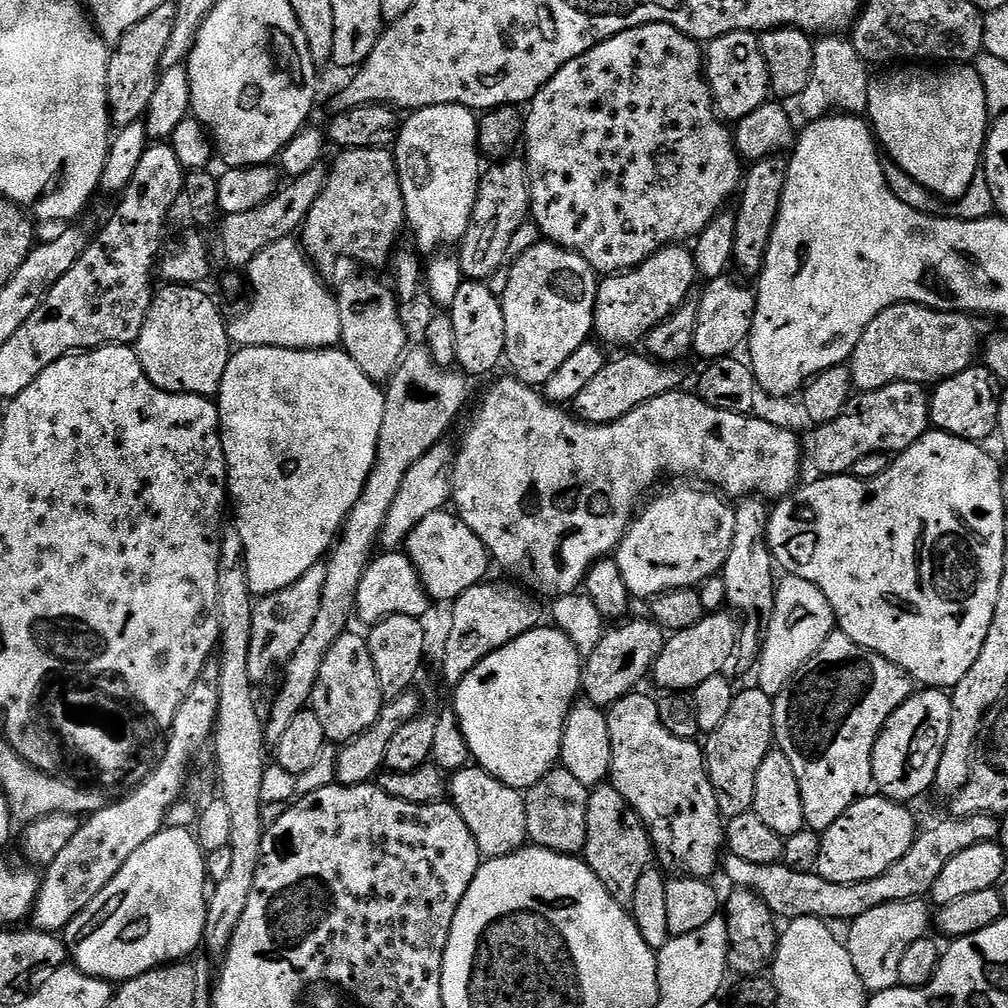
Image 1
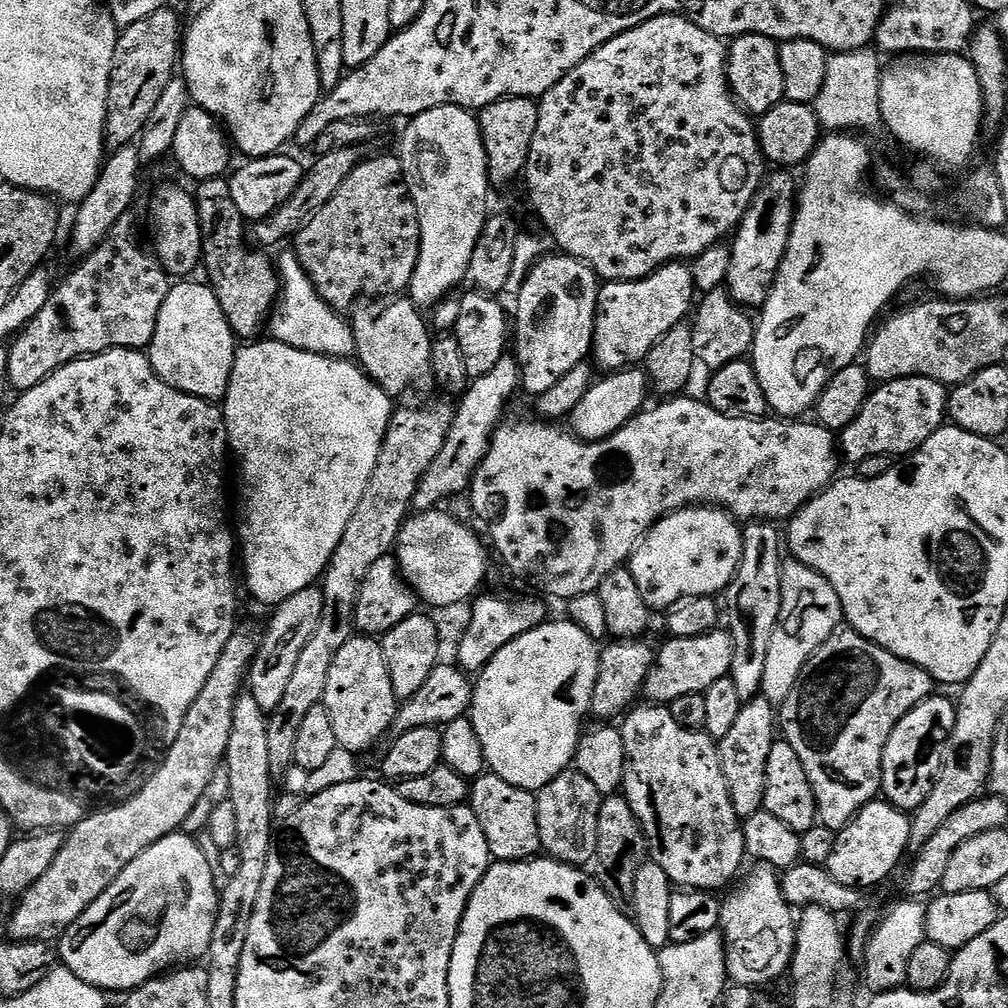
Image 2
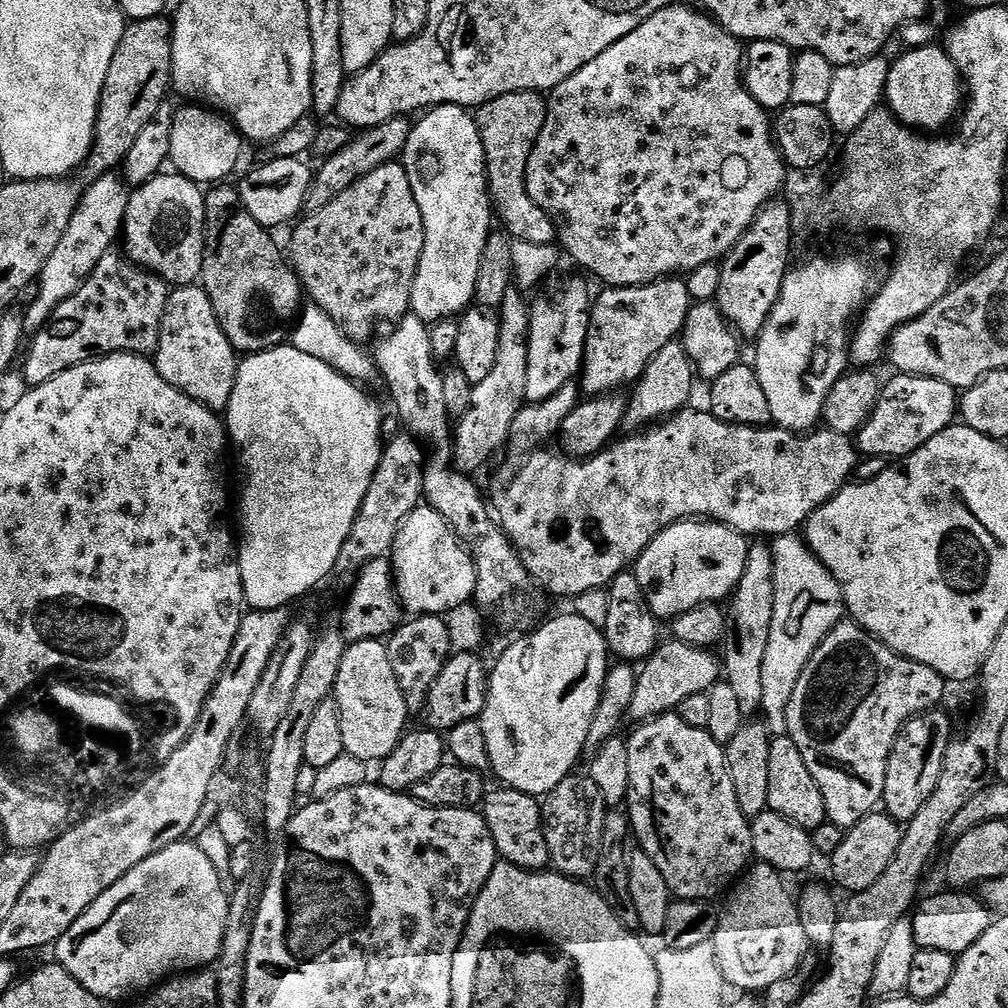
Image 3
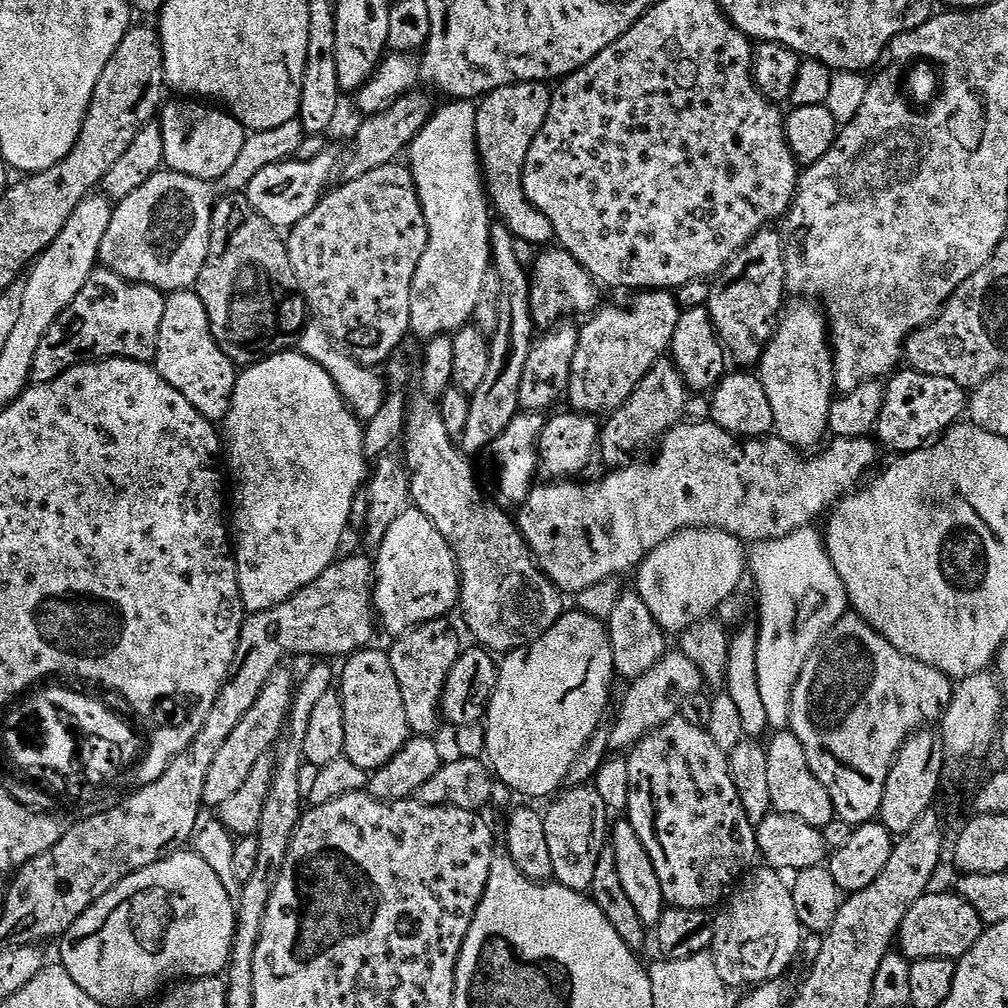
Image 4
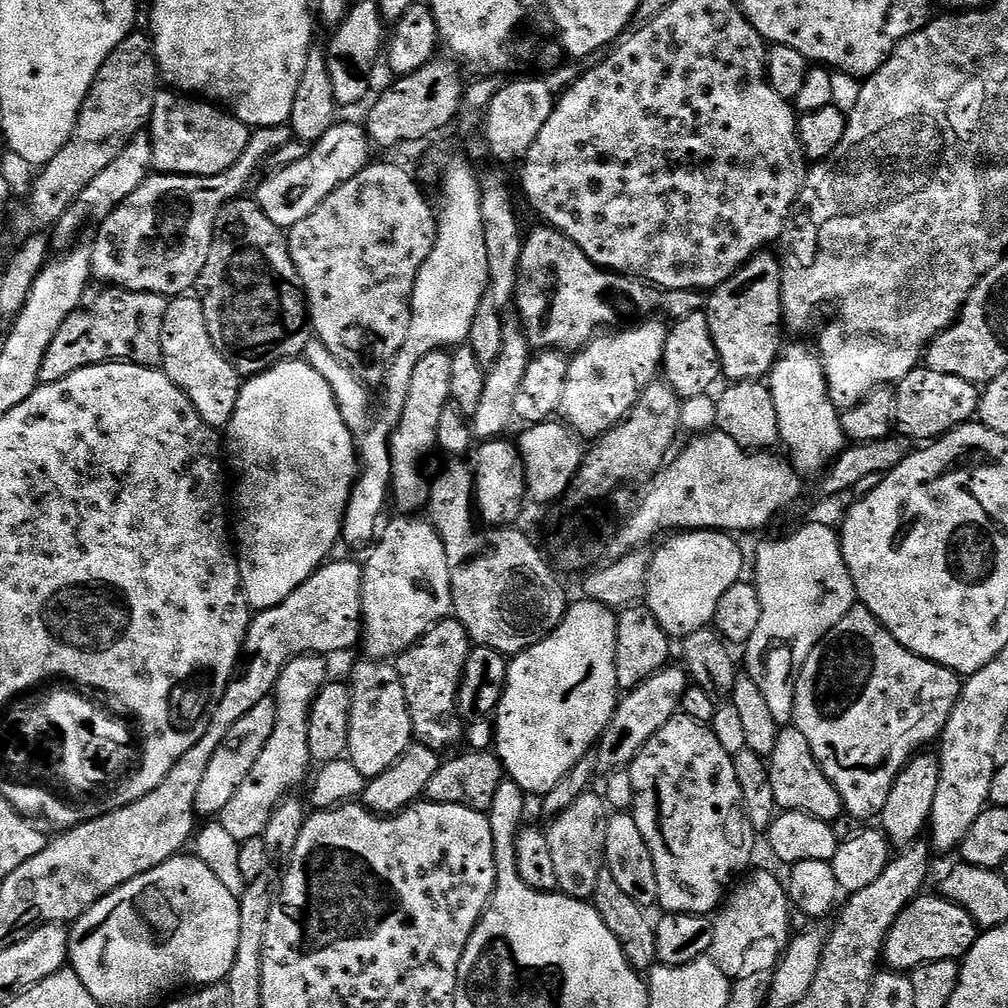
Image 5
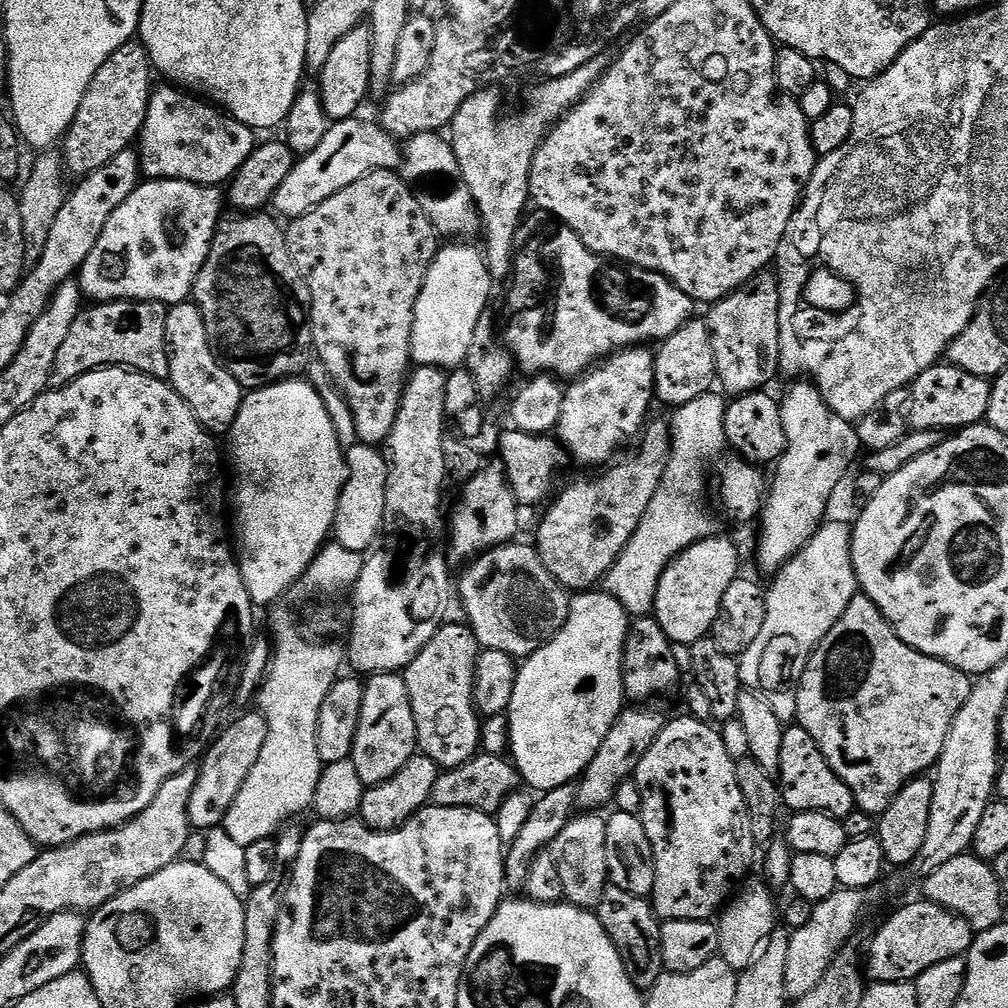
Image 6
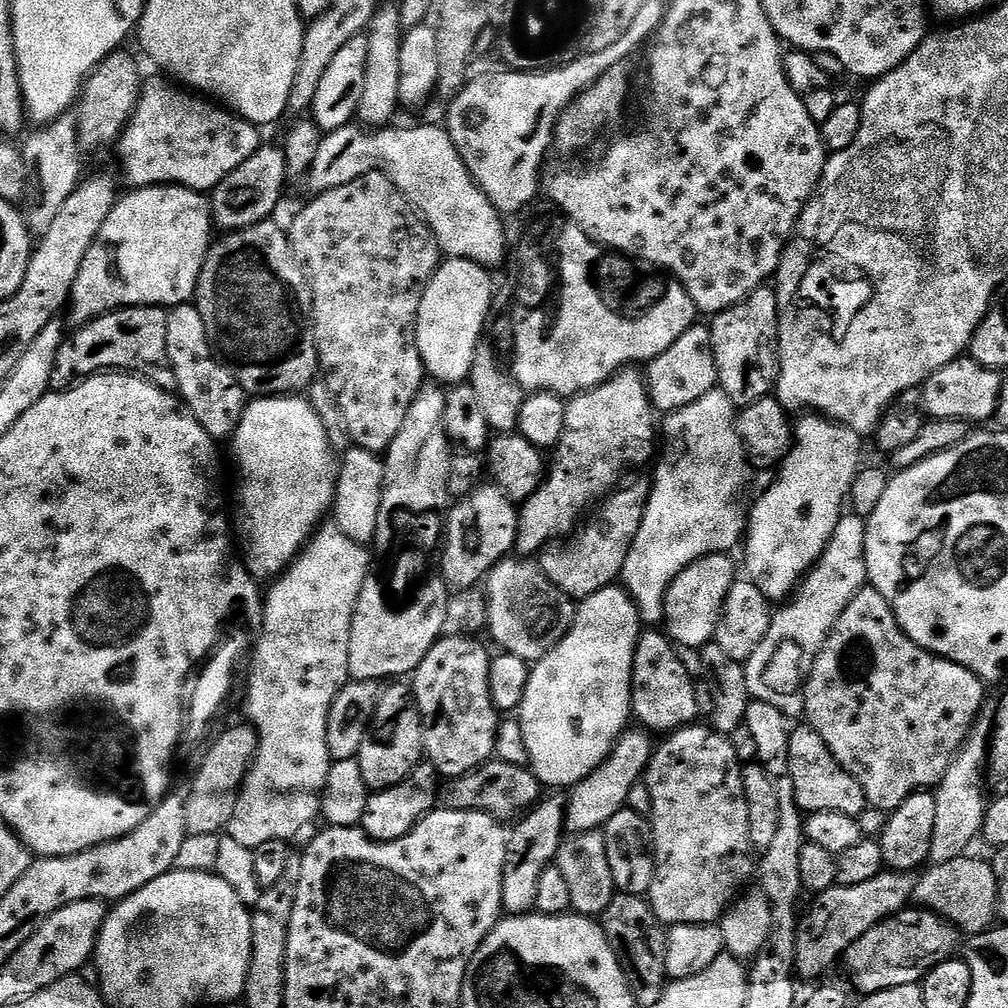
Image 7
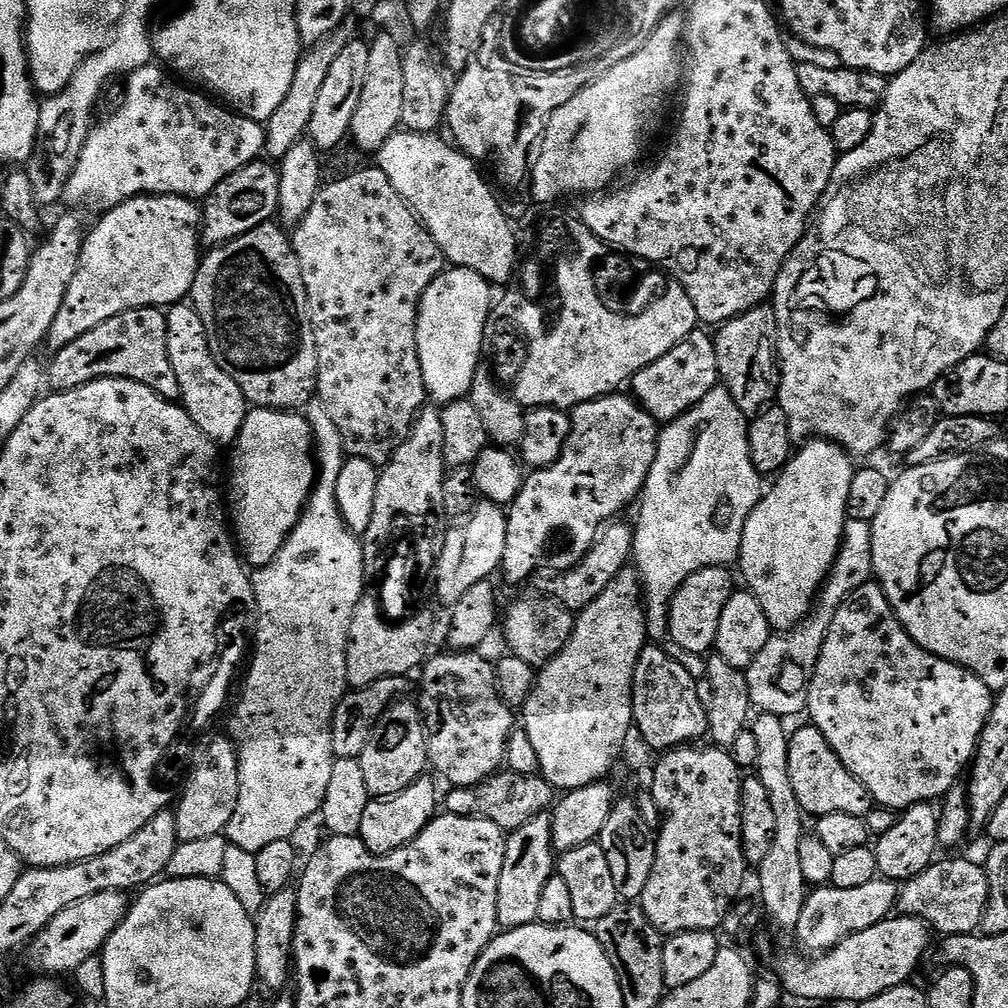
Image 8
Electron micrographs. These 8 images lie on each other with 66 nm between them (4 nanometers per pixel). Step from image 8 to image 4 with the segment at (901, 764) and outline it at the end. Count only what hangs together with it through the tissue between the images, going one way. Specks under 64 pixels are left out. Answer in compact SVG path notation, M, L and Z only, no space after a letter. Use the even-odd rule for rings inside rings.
M858 615L841 617L821 638L794 686L789 722L791 732L802 742L802 750L806 750L806 762L810 762L814 778L826 786L826 794L834 802L837 820L859 826L871 824L879 817L886 778L900 747L913 732L935 725L943 717L952 701L953 687L946 674L899 652Z

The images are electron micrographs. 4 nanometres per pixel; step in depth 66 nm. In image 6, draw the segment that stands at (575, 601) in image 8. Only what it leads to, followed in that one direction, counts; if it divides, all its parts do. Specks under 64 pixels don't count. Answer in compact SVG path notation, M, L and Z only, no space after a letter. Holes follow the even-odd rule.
M649 419L638 443L632 450L629 456L619 457L621 460L617 468L605 467L597 471L600 472L597 476L592 476L589 480L580 480L573 488L566 489L553 502L538 526L534 547L542 558L542 564L546 566L546 570L567 591L595 589L603 581L605 574L609 572L617 558L621 556L630 538L634 538L638 526L642 526L642 518L646 518L646 510L650 510L650 502L654 502L654 494L658 494L662 474L666 474L666 466L672 453L672 430L669 421Z

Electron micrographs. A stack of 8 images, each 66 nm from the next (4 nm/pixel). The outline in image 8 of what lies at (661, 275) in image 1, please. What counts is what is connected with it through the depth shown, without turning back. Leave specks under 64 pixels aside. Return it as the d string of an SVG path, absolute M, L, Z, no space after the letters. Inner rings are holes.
M624 394L600 396L571 409L572 429L563 456L557 464L533 471L507 509L506 554L502 576L510 583L531 581L541 570L562 573L575 568L594 547L605 525L615 521L619 517L616 515L643 492L644 483L656 461L656 442L660 439L661 429L656 419L641 404L637 404L631 395L620 395Z

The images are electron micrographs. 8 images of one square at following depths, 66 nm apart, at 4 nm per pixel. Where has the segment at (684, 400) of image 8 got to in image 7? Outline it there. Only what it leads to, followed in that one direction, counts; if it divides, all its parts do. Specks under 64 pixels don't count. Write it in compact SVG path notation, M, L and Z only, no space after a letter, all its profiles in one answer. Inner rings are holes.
M703 322L693 324L670 350L651 360L646 368L646 387L653 409L660 414L671 414L690 406L717 387L711 327Z

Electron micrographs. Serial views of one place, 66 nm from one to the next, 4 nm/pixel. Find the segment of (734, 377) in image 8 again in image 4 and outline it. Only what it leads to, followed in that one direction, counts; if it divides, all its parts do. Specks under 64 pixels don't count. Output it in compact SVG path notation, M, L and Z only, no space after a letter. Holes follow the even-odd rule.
M776 230L760 232L746 246L742 246L740 253L720 271L719 276L711 281L712 289L706 305L708 313L714 322L714 330L719 334L720 341L724 343L725 353L735 363L737 360L740 363L737 365L740 366L759 365L760 359L764 357L766 346L772 341L772 335L776 333L777 323L782 315L782 309L785 307L786 266L784 265L784 237L779 231L772 231Z

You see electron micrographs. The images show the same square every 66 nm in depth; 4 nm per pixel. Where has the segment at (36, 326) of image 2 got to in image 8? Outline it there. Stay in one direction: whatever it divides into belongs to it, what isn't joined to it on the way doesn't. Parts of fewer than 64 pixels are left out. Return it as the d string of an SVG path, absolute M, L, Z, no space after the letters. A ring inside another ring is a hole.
M161 309L126 310L114 318L106 318L102 326L94 326L94 330L82 334L82 338L59 349L55 355L46 380L61 392L81 388L95 380L133 380L150 386L150 390L167 400L181 399L178 374L174 374L168 353L168 318Z

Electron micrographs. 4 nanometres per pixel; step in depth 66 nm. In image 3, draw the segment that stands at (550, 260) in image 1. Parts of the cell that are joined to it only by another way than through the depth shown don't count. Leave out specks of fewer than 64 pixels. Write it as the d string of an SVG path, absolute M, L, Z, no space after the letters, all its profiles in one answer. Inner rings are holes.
M583 275L572 276L556 284L530 308L528 317L528 361L526 362L525 401L537 404L550 394L558 394L562 386L573 383L584 361L584 346L588 337L588 317L594 303L588 297L588 284Z

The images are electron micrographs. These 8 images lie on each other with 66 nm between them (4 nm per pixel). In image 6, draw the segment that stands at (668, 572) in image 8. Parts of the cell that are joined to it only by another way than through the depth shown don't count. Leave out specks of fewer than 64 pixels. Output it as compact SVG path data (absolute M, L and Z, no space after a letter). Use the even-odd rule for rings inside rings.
M715 391L707 392L671 413L672 453L666 474L662 474L658 494L654 494L654 502L650 502L650 510L646 510L646 518L642 518L642 526L638 526L634 538L630 538L629 544L602 581L603 591L618 598L629 617L652 616L656 607L658 582L672 559L681 556L690 546L711 540L717 535L716 520L704 505L707 468L728 448L728 404L723 395L716 395Z

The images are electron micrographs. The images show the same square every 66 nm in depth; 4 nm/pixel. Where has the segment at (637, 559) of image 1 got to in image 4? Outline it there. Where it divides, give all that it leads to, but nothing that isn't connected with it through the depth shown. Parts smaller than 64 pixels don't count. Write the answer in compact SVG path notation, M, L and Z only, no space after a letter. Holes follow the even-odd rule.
M685 528L655 548L641 562L635 576L635 591L639 592L642 602L646 602L650 614L654 614L654 622L658 622L665 634L679 634L694 622L709 619L727 599L737 595L736 587L746 576L746 548L737 536L729 532L719 532L716 528Z

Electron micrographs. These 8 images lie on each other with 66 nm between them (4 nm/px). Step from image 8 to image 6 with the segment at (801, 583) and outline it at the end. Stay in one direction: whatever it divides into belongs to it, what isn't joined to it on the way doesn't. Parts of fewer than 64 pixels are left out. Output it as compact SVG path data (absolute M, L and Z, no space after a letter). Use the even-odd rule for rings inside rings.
M796 382L792 389L780 400L782 410L782 426L786 426L786 442L788 448L782 458L774 465L776 477L771 477L770 491L762 505L762 515L759 517L760 549L756 556L760 559L760 568L768 574L775 574L788 560L796 555L807 543L814 538L816 532L824 524L828 515L828 499L836 492L836 487L844 480L848 467L856 460L856 455L862 452L860 439L856 433L856 424L851 420L844 420L822 398L816 385L811 382Z

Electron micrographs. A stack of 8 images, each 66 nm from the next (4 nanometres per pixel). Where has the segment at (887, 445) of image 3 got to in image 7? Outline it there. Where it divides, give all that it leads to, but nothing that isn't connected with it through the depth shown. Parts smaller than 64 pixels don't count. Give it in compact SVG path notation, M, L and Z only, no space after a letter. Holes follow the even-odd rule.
M961 358L942 366L922 386L922 407L931 419L958 420L965 425L992 420L1000 405L1001 373L984 368L977 360ZM968 423L968 424L967 424Z

